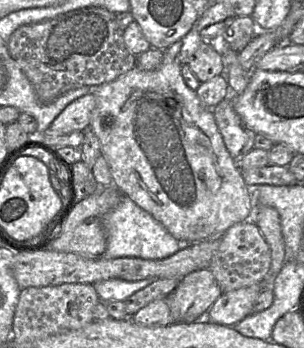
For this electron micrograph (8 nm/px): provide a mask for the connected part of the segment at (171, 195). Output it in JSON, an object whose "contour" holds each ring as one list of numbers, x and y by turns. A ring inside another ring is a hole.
{"contour":[[182,41,165,50,162,64,151,71,134,67,117,79,92,87,96,106,90,129,99,139,113,185,143,210,150,213,183,244,197,243,220,236,233,225,249,221,253,197,240,167,226,148,212,109,203,105,181,74,179,53]]}

